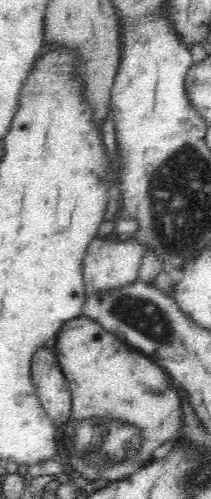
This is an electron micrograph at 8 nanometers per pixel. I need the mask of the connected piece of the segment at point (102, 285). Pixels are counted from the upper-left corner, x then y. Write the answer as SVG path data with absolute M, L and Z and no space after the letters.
M115 227L107 236L95 237L89 243L82 268L86 295L122 288L138 280L138 271L146 249L135 238L120 241L118 234Z

